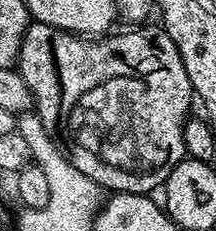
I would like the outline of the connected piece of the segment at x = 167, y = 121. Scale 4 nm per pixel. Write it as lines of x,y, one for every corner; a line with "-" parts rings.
33,21
25,28
25,36
21,39
21,55
17,58
16,68
27,83
30,95
33,96
35,112
43,121
48,135
61,149
62,155
75,167
79,167
79,171
83,171
83,175
87,175
87,179
100,185
102,190
113,193
152,194
154,192
152,189
160,190
164,186
165,180
171,175
173,168
180,161
186,160
187,157
183,133
184,125
191,113
189,112
189,104
194,104
195,101
193,84
187,75
187,67
183,65
183,59
179,55
179,47
175,47
171,35
167,35
164,28
161,27
157,27
157,29
145,28
149,27
133,27
128,30
130,33
114,32
112,35
86,39
76,33
65,33
61,29
51,27
42,21

